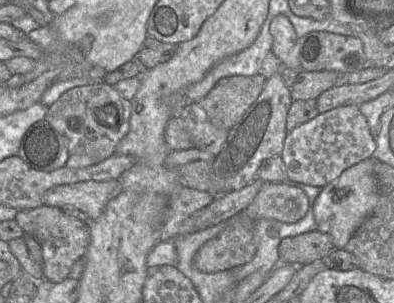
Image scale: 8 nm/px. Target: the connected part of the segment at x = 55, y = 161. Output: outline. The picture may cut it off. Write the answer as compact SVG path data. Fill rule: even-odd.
M46 120L27 130L17 155L30 167L43 172L66 166L70 156L64 138Z

